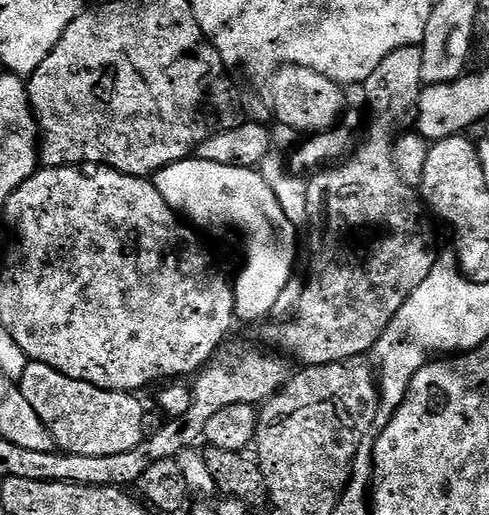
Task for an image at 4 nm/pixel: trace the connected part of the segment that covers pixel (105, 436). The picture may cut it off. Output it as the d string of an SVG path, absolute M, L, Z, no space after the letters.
M29 362L27 366L18 375L20 392L52 431L59 450L70 455L110 457L134 449L146 437L146 407L136 400L139 398L135 394L107 391L86 381L74 381L74 377L66 377L58 369L50 369L50 365Z

